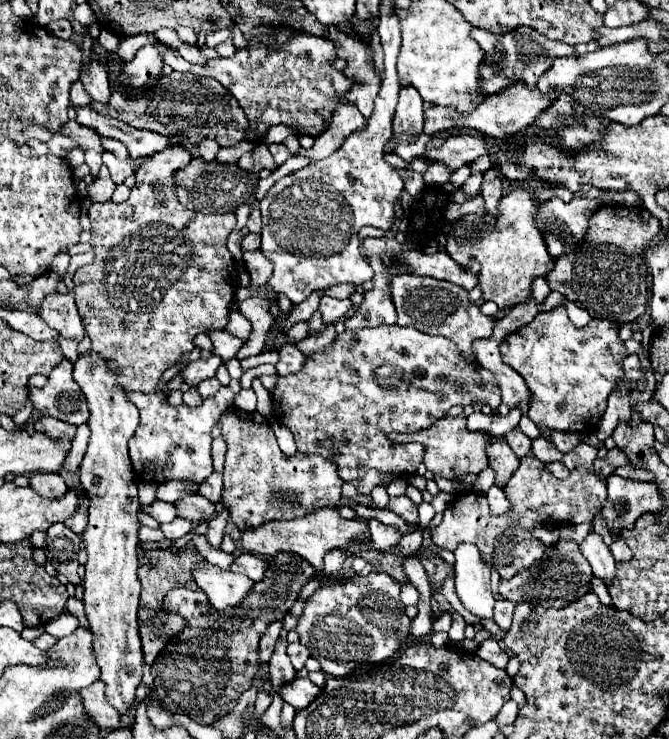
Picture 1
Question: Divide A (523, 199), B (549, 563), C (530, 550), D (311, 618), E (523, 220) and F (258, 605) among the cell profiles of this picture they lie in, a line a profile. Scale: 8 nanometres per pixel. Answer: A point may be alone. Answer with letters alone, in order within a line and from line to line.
A E
B
C
D
F

